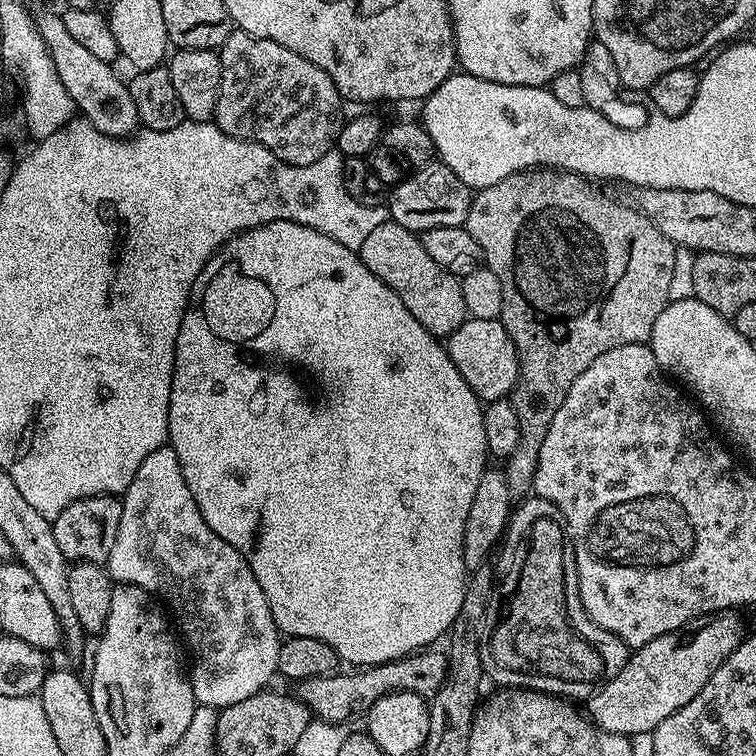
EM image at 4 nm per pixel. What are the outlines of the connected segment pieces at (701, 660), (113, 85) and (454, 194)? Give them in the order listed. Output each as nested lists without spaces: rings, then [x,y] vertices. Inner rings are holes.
[[[735,608],[699,616],[678,630],[670,630],[670,634],[662,634],[654,638],[654,642],[646,642],[646,646],[635,649],[626,666],[594,695],[587,697],[588,719],[602,730],[629,738],[653,732],[670,714],[682,710],[682,706],[706,686],[726,657],[734,654],[746,635],[740,616],[743,615]]]
[[[36,12],[35,22],[42,41],[46,42],[46,50],[50,50],[50,58],[54,58],[54,70],[58,70],[58,78],[62,86],[66,86],[66,94],[76,104],[77,113],[89,120],[102,134],[117,138],[128,138],[137,131],[140,119],[134,106],[134,98],[130,98],[127,83],[112,69],[109,61],[96,57],[90,50],[83,48],[66,30],[63,15],[52,12]]]
[[[433,162],[408,175],[412,176],[406,177],[393,192],[391,189],[386,200],[388,215],[395,224],[406,226],[406,230],[417,234],[434,230],[438,226],[467,225],[474,192],[460,181],[454,170],[450,170],[445,164]]]

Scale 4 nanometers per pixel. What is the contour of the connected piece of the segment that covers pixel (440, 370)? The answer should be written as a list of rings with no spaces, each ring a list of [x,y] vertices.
[[[275,220],[275,221],[274,221],[274,222],[266,222],[266,223],[265,223],[265,224],[263,224],[263,225],[262,225],[262,226],[258,226],[258,227],[257,227],[257,228],[248,228],[248,229],[246,229],[246,230],[245,230],[245,232],[242,232],[242,233],[240,233],[240,235],[238,235],[238,236],[233,236],[233,237],[232,237],[232,239],[230,239],[230,240],[227,240],[227,241],[226,241],[226,242],[225,242],[225,243],[224,243],[224,244],[223,244],[223,246],[222,246],[222,247],[220,247],[220,251],[219,251],[219,252],[217,252],[217,253],[216,253],[216,255],[215,255],[215,256],[213,256],[213,257],[212,257],[212,259],[210,259],[210,260],[208,260],[208,261],[207,261],[207,262],[206,262],[206,266],[205,266],[205,267],[204,267],[204,269],[203,269],[203,270],[202,270],[202,271],[200,271],[200,273],[198,273],[198,274],[197,274],[197,275],[196,275],[196,281],[195,281],[195,282],[194,282],[194,286],[193,286],[193,287],[192,287],[192,293],[191,293],[191,294],[190,294],[190,298],[189,298],[189,299],[188,299],[188,309],[187,309],[187,310],[186,310],[186,311],[184,311],[184,317],[183,317],[183,318],[182,318],[182,326],[181,326],[181,327],[180,327],[180,329],[179,329],[179,330],[178,330],[178,338],[177,338],[177,339],[176,339],[176,365],[175,365],[175,366],[174,366],[174,374],[173,374],[173,375],[172,375],[172,389],[171,389],[171,390],[170,390],[170,410],[169,410],[169,411],[168,411],[168,440],[169,440],[169,441],[170,441],[170,447],[172,447],[172,448],[173,448],[173,450],[175,450],[175,452],[176,452],[176,453],[177,453],[177,454],[178,454],[178,462],[179,462],[179,463],[180,463],[180,473],[181,473],[181,474],[182,474],[182,478],[183,478],[183,479],[184,479],[184,481],[185,481],[185,482],[186,482],[186,486],[190,486],[190,494],[194,494],[194,502],[198,502],[198,510],[199,510],[199,511],[200,511],[200,513],[201,513],[201,514],[202,514],[202,518],[206,518],[206,526],[210,526],[210,530],[214,530],[214,534],[218,534],[218,538],[222,538],[222,539],[223,539],[223,540],[225,540],[225,541],[226,541],[226,542],[230,542],[230,546],[234,546],[234,550],[238,550],[238,554],[242,554],[242,558],[246,558],[246,562],[247,562],[247,563],[248,563],[248,565],[249,565],[249,566],[250,566],[250,570],[254,570],[254,578],[258,578],[258,586],[262,586],[262,594],[266,594],[266,602],[267,602],[267,603],[268,603],[268,605],[269,605],[269,606],[270,606],[270,614],[271,614],[271,615],[272,615],[272,617],[273,617],[273,618],[274,618],[274,622],[275,622],[275,623],[276,623],[276,626],[277,626],[277,628],[279,628],[279,629],[280,629],[280,631],[281,631],[281,633],[283,633],[283,635],[284,635],[284,636],[285,636],[285,637],[290,637],[290,636],[297,636],[297,637],[298,637],[298,638],[318,638],[318,642],[326,642],[326,646],[330,646],[330,647],[331,647],[331,648],[333,648],[333,650],[334,650],[334,651],[335,651],[335,652],[337,652],[337,654],[338,654],[338,655],[339,655],[339,656],[340,656],[340,659],[341,659],[341,661],[343,661],[343,663],[344,663],[344,664],[345,664],[345,665],[348,665],[348,666],[371,666],[371,665],[373,665],[373,664],[385,664],[385,663],[386,663],[386,662],[390,662],[390,661],[391,661],[391,660],[397,660],[397,659],[398,659],[398,658],[402,658],[402,657],[403,657],[403,656],[410,656],[410,655],[412,655],[412,653],[413,653],[413,652],[419,652],[419,651],[421,651],[421,650],[424,650],[424,649],[427,649],[427,648],[428,648],[428,647],[429,647],[429,646],[432,646],[432,645],[435,645],[435,644],[432,644],[432,643],[434,643],[434,642],[435,642],[435,640],[436,640],[436,639],[438,639],[438,638],[439,638],[439,636],[440,636],[440,635],[441,635],[441,636],[440,636],[440,639],[441,639],[441,637],[443,637],[443,636],[444,636],[444,635],[445,635],[445,633],[447,633],[447,632],[448,632],[448,631],[449,631],[449,629],[451,629],[451,627],[452,627],[452,623],[453,623],[453,622],[454,622],[454,618],[458,618],[458,610],[462,610],[462,598],[463,598],[463,597],[464,597],[464,591],[466,591],[466,590],[467,590],[467,589],[468,589],[468,577],[469,577],[469,575],[470,575],[470,569],[468,569],[468,567],[467,567],[467,566],[466,566],[466,562],[465,562],[465,561],[464,561],[464,535],[465,535],[465,534],[466,534],[466,514],[470,514],[470,502],[474,502],[474,490],[478,490],[478,482],[479,482],[479,481],[480,481],[480,479],[481,479],[481,478],[482,478],[482,474],[483,474],[483,473],[484,473],[484,472],[485,472],[485,470],[486,470],[486,465],[487,465],[487,464],[484,464],[484,463],[486,463],[486,462],[488,462],[488,463],[489,463],[489,460],[490,460],[490,457],[489,457],[489,455],[488,455],[488,447],[487,447],[487,446],[486,446],[486,426],[485,426],[485,425],[484,425],[484,404],[483,404],[483,403],[482,403],[482,401],[481,401],[481,399],[480,399],[480,397],[478,397],[478,396],[476,396],[476,395],[475,395],[475,394],[474,394],[474,390],[470,390],[470,386],[469,386],[469,385],[468,385],[468,383],[467,383],[467,382],[466,382],[466,378],[462,378],[462,374],[458,374],[458,366],[454,366],[454,362],[453,362],[453,361],[452,361],[452,359],[451,359],[451,358],[450,358],[450,354],[449,354],[449,353],[448,353],[448,349],[447,349],[447,347],[445,347],[445,345],[444,345],[444,344],[443,344],[443,343],[441,343],[441,341],[440,341],[440,340],[439,340],[439,339],[437,339],[437,337],[434,337],[434,336],[432,336],[432,335],[431,335],[431,334],[430,334],[430,330],[426,330],[426,326],[422,326],[422,322],[418,322],[418,318],[414,318],[414,314],[410,314],[410,310],[406,310],[406,306],[402,306],[402,298],[398,298],[398,294],[394,294],[394,290],[390,290],[390,286],[386,286],[386,282],[382,282],[382,281],[381,281],[381,280],[380,280],[380,279],[378,279],[378,278],[377,278],[377,277],[376,277],[376,276],[375,276],[375,275],[374,275],[374,274],[370,274],[370,270],[369,270],[369,269],[368,269],[368,267],[367,267],[367,266],[366,266],[366,265],[364,265],[364,263],[362,263],[362,262],[361,262],[361,260],[360,260],[360,257],[359,257],[359,255],[357,255],[357,253],[356,253],[356,252],[355,252],[355,251],[353,251],[353,249],[350,249],[350,248],[347,248],[347,247],[346,247],[346,246],[342,246],[342,242],[334,242],[334,238],[330,238],[330,237],[329,237],[329,236],[327,236],[327,235],[326,235],[326,234],[322,234],[322,233],[321,233],[321,232],[319,232],[319,231],[318,231],[318,230],[314,230],[314,229],[313,229],[313,228],[311,228],[311,227],[310,227],[310,226],[302,226],[302,225],[301,225],[301,224],[299,224],[299,223],[298,223],[298,222],[286,222],[286,221],[285,221],[285,220]]]

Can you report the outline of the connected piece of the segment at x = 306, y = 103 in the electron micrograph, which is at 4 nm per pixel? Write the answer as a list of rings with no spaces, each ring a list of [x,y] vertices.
[[[234,30],[224,40],[222,45],[222,63],[224,66],[224,77],[220,80],[220,93],[216,103],[214,122],[227,136],[233,136],[239,140],[253,140],[255,144],[261,144],[269,148],[282,162],[293,164],[294,166],[302,166],[303,168],[310,162],[318,162],[318,158],[322,158],[326,153],[336,148],[336,139],[340,133],[340,125],[346,119],[346,112],[340,109],[340,104],[342,105],[340,91],[336,89],[334,82],[326,74],[326,70],[314,66],[314,62],[306,62],[306,58],[302,58],[302,54],[294,54],[294,50],[286,50],[286,46],[278,46],[278,42],[267,40],[265,36],[252,36],[249,32],[241,32],[239,30]]]

